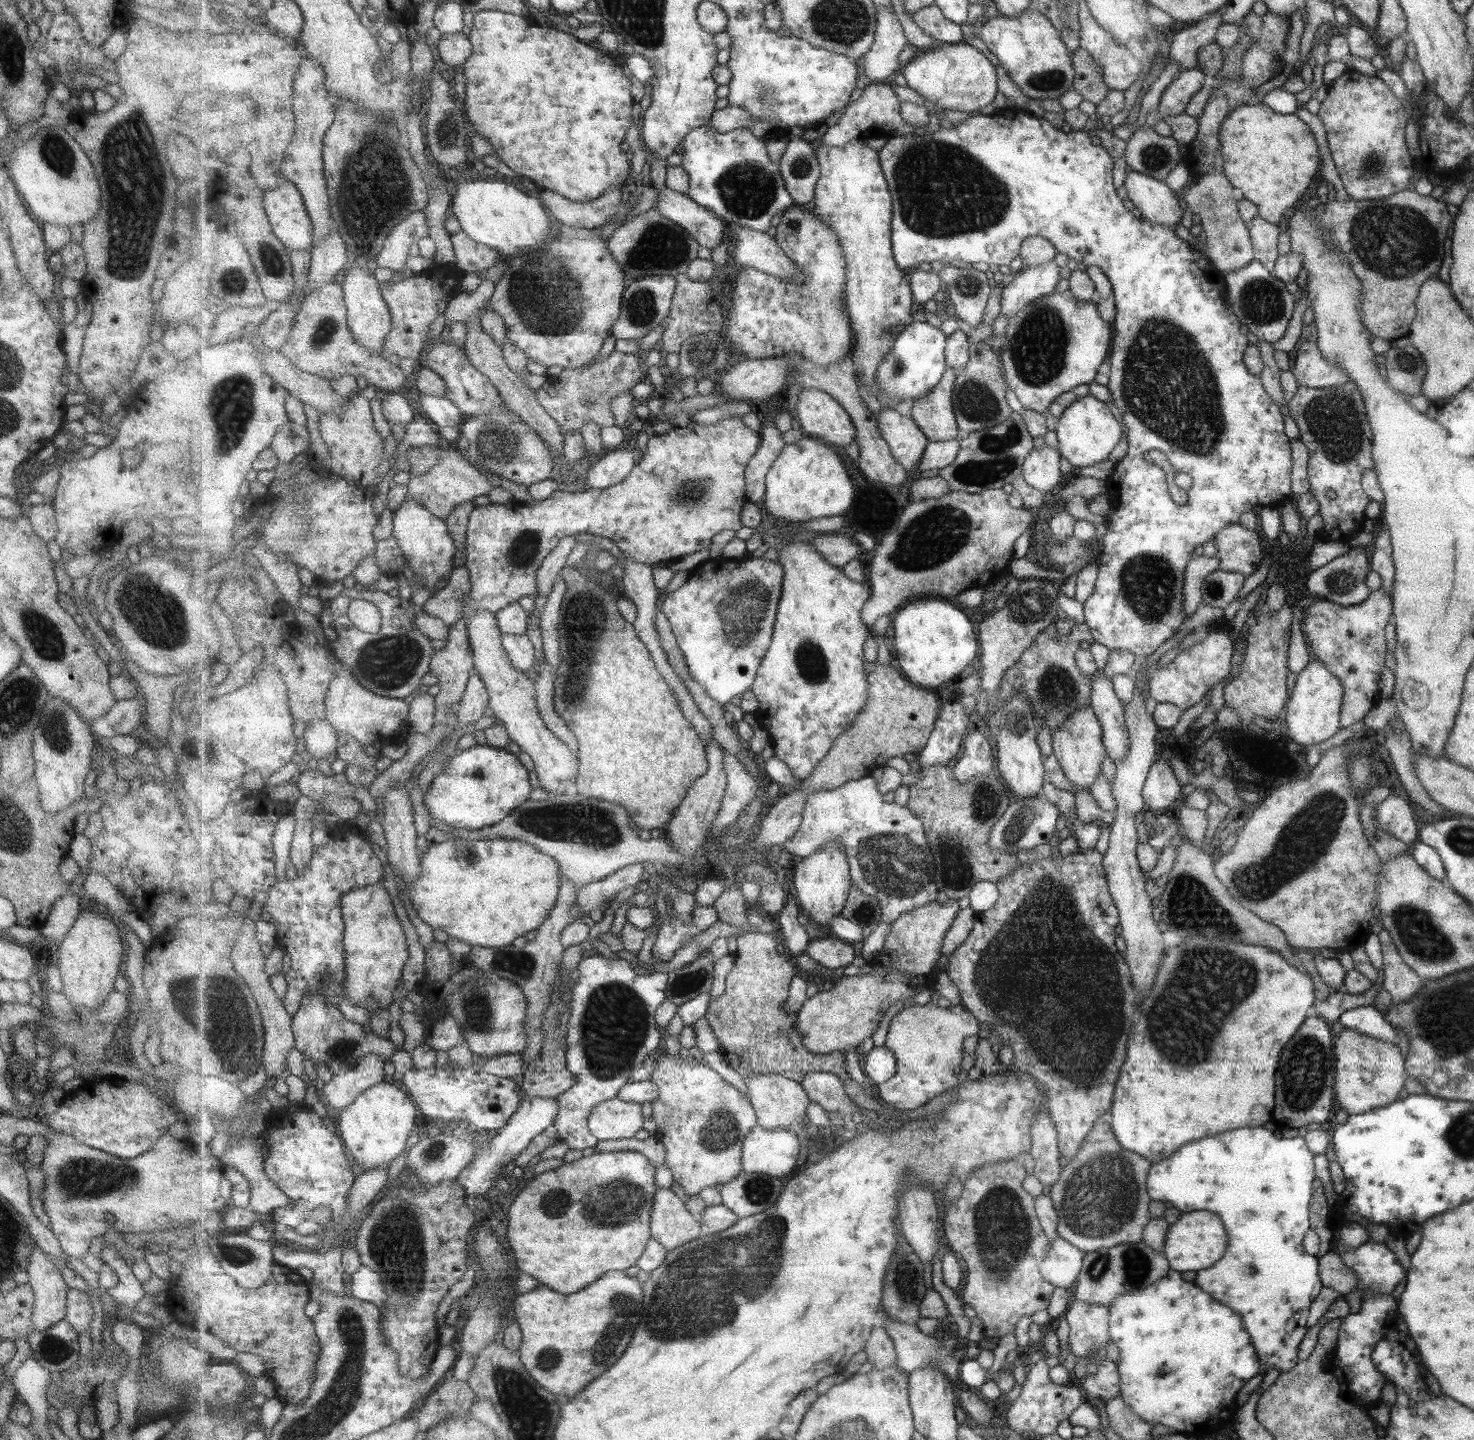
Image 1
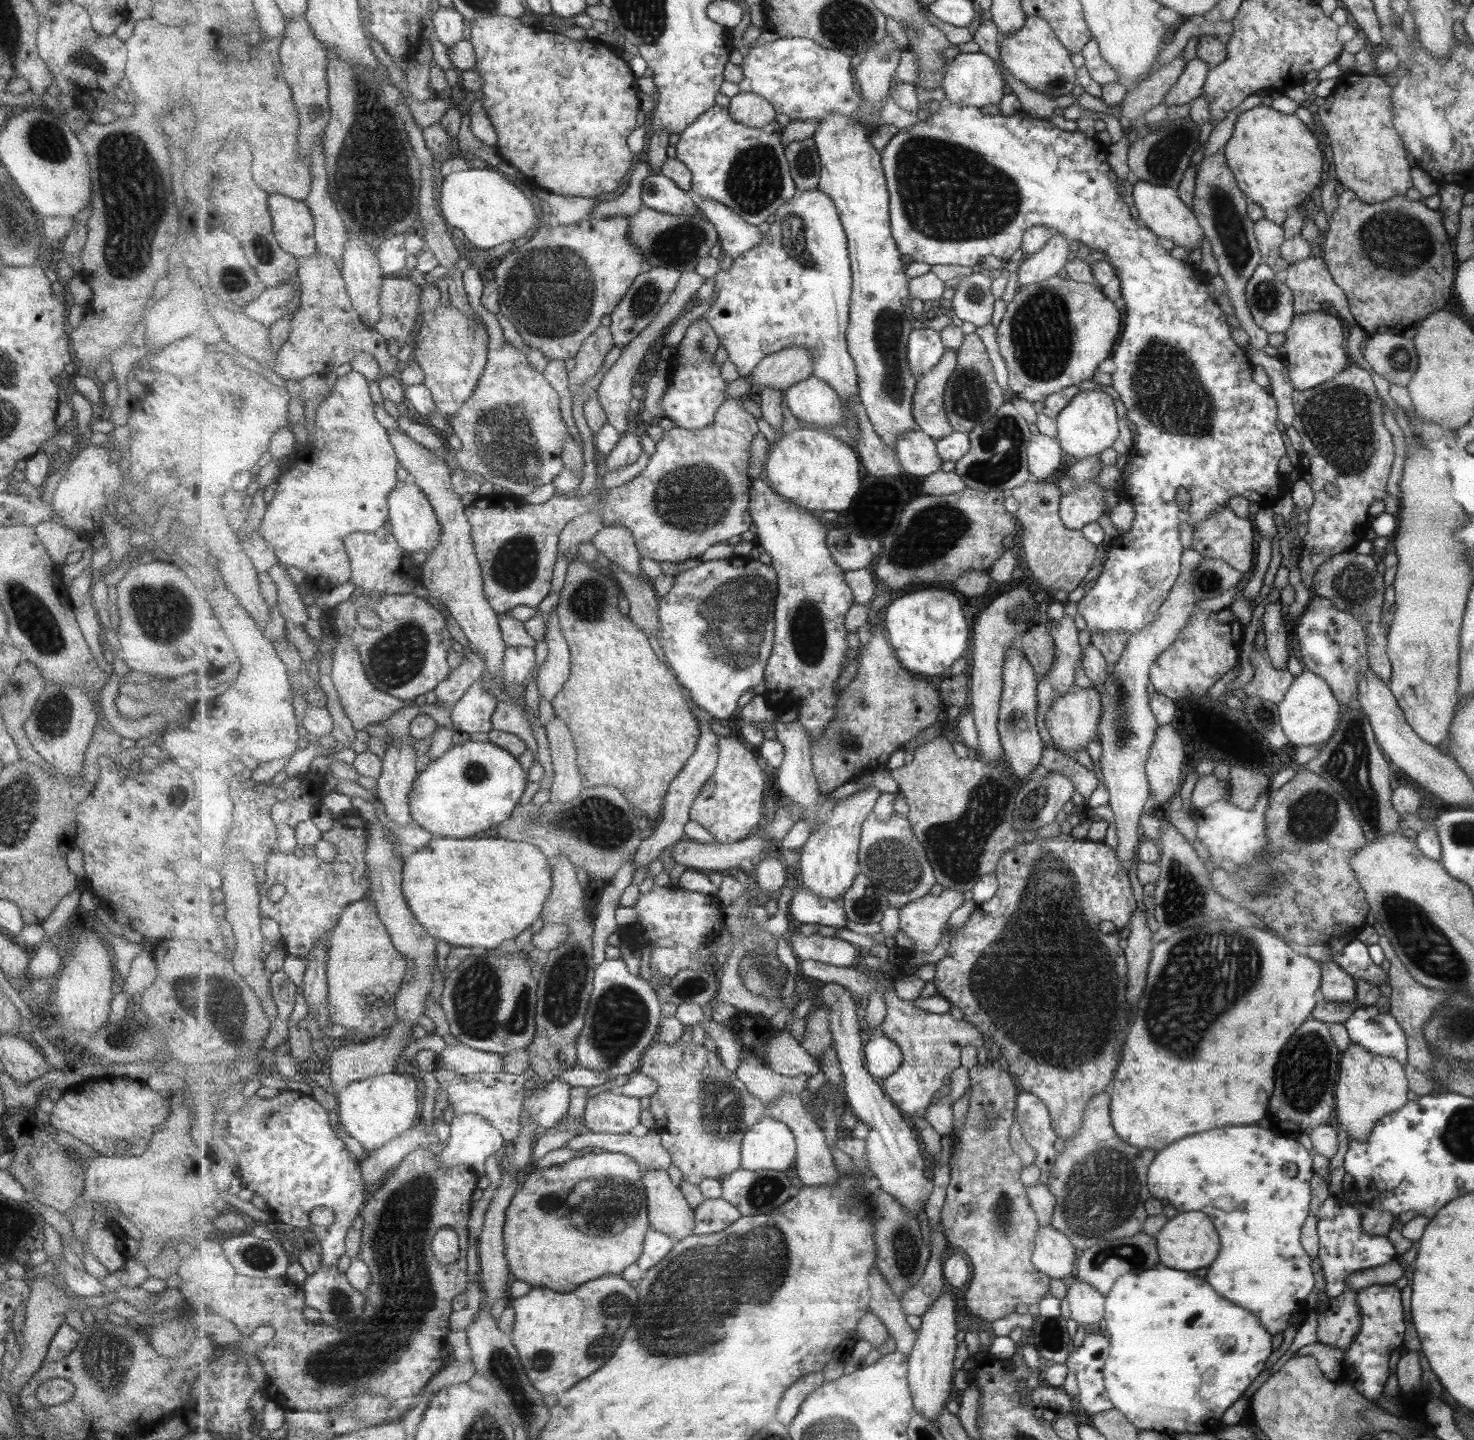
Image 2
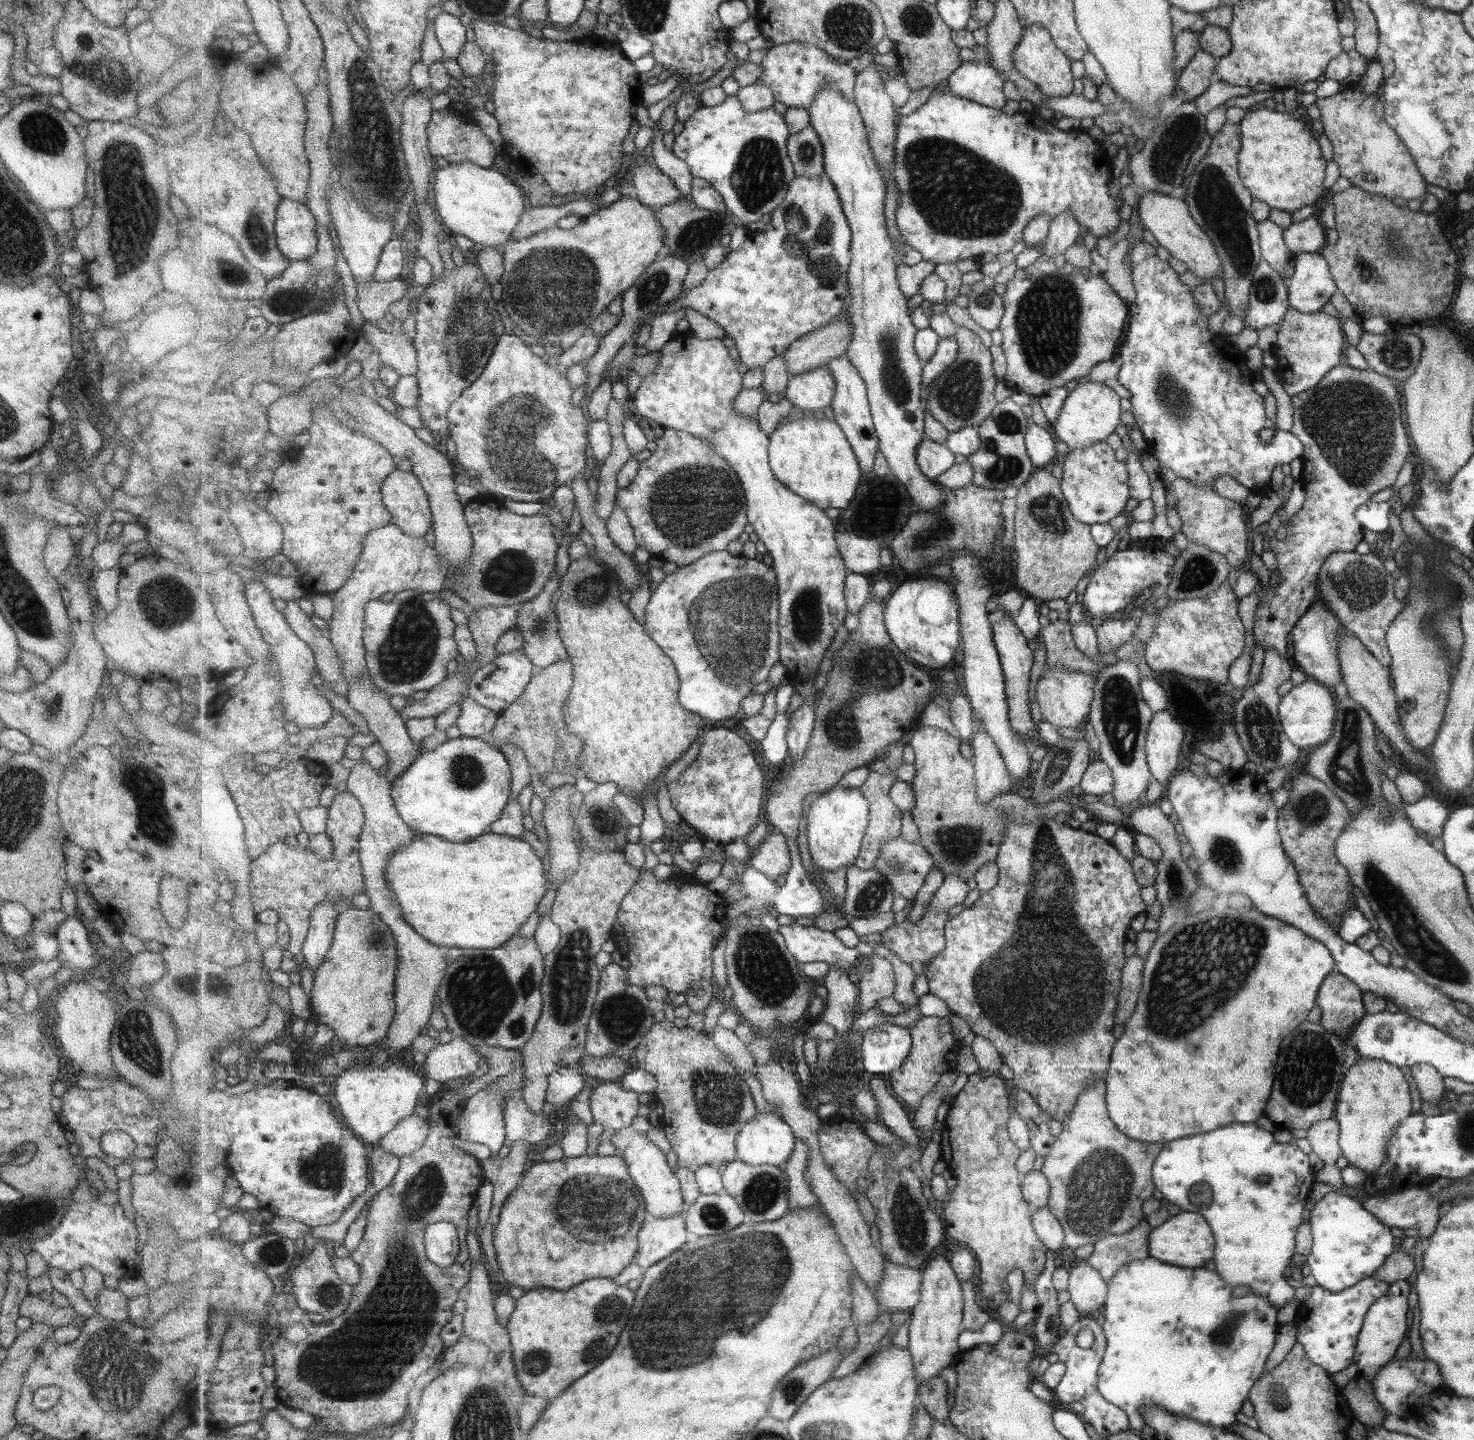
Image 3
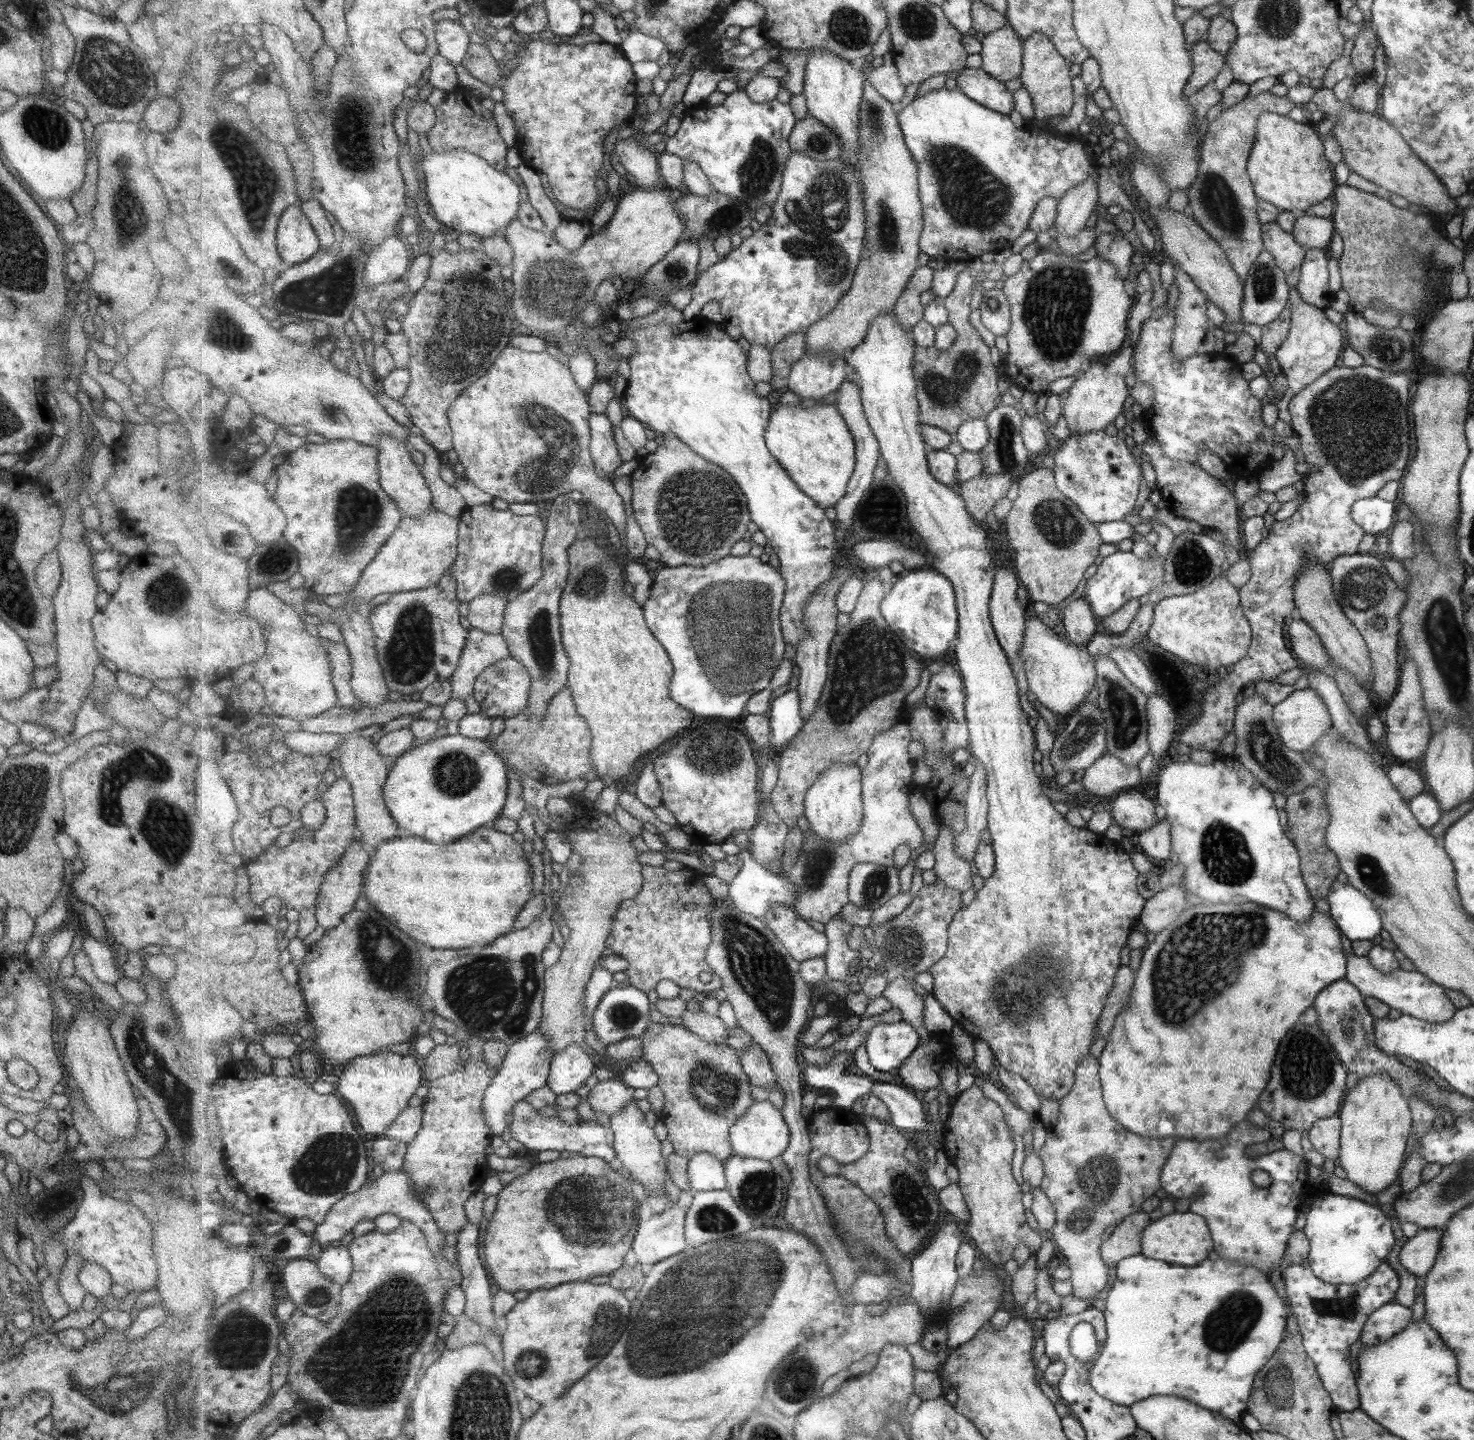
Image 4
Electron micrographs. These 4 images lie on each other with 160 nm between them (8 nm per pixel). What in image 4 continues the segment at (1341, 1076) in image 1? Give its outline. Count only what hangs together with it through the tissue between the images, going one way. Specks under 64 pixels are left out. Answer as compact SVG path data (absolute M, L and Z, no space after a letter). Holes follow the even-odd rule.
M1375 1073L1357 1079L1341 1103L1338 1154L1345 1178L1360 1186L1367 1194L1375 1195L1391 1184L1399 1174L1405 1140L1412 1130L1412 1113L1408 1098L1398 1084L1385 1073Z

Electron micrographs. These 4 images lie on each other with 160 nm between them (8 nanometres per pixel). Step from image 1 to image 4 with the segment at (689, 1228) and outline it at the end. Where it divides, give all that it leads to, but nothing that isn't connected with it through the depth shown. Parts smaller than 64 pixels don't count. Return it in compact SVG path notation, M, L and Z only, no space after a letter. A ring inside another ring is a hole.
M633 1101L631 1105L625 1107L623 1111L611 1118L610 1122L615 1135L616 1157L622 1163L626 1175L630 1172L632 1180L640 1183L651 1194L664 1190L665 1178L667 1178L668 1174L668 1157L663 1156L661 1140L657 1138L653 1127L647 1126L645 1113L639 1110L635 1101Z

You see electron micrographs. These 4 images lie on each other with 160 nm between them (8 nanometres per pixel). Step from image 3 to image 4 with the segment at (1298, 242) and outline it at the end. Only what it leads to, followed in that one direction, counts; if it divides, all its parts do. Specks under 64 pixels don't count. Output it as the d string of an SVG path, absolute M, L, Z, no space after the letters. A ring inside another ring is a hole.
M1298 214L1290 235L1305 251L1311 248L1327 249L1334 228L1330 218Z

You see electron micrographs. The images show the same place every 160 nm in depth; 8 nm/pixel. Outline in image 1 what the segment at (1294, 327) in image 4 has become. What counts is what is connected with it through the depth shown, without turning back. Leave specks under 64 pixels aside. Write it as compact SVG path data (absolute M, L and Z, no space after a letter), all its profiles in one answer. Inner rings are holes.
M1313 323L1302 325L1300 337L1289 356L1289 370L1294 374L1299 387L1331 388L1348 381L1347 375L1320 353Z

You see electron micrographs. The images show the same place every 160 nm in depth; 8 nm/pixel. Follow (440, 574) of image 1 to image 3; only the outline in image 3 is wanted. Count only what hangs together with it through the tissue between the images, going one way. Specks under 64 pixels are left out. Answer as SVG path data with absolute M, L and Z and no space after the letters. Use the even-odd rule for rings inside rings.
M412 470L391 473L383 494L385 507L393 516L392 524L411 539L423 539L434 527L429 495Z

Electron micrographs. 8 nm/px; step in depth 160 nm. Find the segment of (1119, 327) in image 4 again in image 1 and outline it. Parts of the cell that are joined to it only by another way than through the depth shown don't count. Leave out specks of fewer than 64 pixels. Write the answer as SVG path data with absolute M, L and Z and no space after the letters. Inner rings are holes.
M1068 290L1061 293L1051 293L1030 302L1013 318L1008 319L1007 326L1001 335L1001 362L1004 367L1005 380L1009 388L1017 397L1022 408L1047 416L1049 405L1060 394L1075 389L1079 385L1088 385L1093 380L1097 368L1112 340L1111 323L1107 323L1099 316L1096 305L1089 300L1076 300Z

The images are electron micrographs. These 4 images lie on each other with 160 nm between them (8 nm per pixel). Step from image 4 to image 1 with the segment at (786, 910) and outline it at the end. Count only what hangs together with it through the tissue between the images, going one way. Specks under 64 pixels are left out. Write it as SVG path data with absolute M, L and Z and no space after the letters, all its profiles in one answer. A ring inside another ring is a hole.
M831 934L811 942L804 953L809 954L817 963L828 969L851 966L857 956L857 950L851 943Z

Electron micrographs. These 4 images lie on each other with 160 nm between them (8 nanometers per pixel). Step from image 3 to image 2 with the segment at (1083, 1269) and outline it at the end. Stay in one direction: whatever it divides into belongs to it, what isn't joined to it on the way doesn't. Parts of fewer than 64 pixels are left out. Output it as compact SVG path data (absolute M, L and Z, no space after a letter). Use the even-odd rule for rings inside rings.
M1074 1278L1068 1281L1066 1297L1069 1319L1079 1326L1091 1326L1104 1319L1103 1294Z

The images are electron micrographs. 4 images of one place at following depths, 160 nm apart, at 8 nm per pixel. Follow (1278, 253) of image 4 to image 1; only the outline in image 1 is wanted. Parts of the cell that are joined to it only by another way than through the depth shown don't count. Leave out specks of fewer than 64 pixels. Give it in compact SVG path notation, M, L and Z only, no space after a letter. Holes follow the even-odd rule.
M1253 217L1247 225L1251 236L1252 249L1255 258L1267 269L1273 270L1277 254L1277 225L1265 222L1262 218Z

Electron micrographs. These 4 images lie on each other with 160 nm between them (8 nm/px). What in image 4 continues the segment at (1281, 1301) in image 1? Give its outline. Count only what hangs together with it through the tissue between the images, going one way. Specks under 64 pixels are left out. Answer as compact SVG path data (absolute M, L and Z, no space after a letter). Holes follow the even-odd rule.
M1239 1122L1229 1130L1229 1134L1221 1140L1176 1140L1169 1151L1168 1158L1160 1170L1160 1188L1168 1195L1168 1198L1189 1198L1189 1212L1201 1214L1205 1222L1209 1222L1209 1230L1213 1230L1213 1250L1219 1258L1229 1262L1245 1262L1245 1266L1252 1266L1260 1270L1265 1276L1271 1268L1277 1268L1284 1258L1286 1244L1293 1232L1297 1206L1299 1206L1299 1194L1305 1188L1308 1168L1301 1160L1302 1156L1279 1149L1266 1154L1247 1156L1245 1150L1249 1144L1265 1142L1268 1140L1267 1131L1255 1128L1249 1122ZM1263 1170L1271 1176L1272 1181L1268 1187L1257 1187L1251 1183L1251 1172Z

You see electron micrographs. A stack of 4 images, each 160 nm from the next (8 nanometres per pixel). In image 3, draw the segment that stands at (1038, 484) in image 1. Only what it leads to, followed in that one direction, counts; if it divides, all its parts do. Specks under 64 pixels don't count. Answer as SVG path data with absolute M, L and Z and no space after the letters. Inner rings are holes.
M1036 424L1029 425L1024 434L1024 445L1027 456L1035 469L1049 467L1055 451L1055 441L1057 439L1050 429L1044 429Z

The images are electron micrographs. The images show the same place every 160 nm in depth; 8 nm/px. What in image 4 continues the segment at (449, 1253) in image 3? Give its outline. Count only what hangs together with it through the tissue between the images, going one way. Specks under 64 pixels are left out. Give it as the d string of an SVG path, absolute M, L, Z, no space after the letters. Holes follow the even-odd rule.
M402 1168L393 1172L385 1171L377 1180L368 1181L359 1192L348 1194L342 1198L336 1205L333 1205L325 1222L316 1227L313 1237L320 1243L320 1246L329 1246L330 1242L341 1240L349 1232L353 1232L359 1221L365 1217L377 1218L377 1216L387 1214L387 1212L396 1215L401 1220L407 1219L417 1223L417 1226L421 1227L428 1239L428 1247L431 1251L433 1253L443 1251L443 1247L446 1245L446 1236L434 1216L428 1211L426 1204L414 1195L412 1180Z

